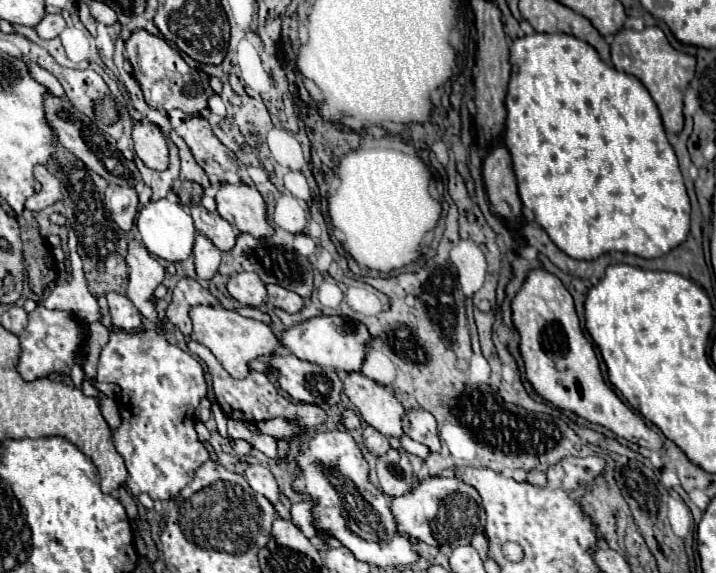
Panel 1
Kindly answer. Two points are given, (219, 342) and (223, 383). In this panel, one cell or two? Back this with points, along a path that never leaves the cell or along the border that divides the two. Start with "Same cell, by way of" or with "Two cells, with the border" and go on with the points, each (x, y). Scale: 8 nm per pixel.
Two cells, with the border (188, 340), (196, 341), (209, 348), (210, 352), (214, 354), (222, 363), (222, 366), (234, 378), (245, 378), (250, 370)

